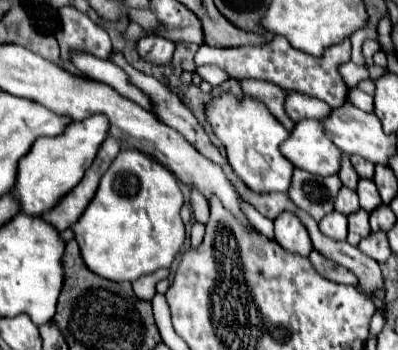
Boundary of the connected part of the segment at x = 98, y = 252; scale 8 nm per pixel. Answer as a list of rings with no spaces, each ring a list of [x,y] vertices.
[[[123,149],[103,175],[93,201],[89,203],[81,219],[73,225],[75,239],[79,243],[85,265],[93,269],[93,273],[109,281],[131,281],[131,283],[137,277],[149,275],[161,267],[171,267],[175,255],[181,251],[185,243],[185,225],[179,215],[181,205],[183,193],[179,189],[177,179],[167,167],[163,167],[149,155],[139,153],[137,149]]]

